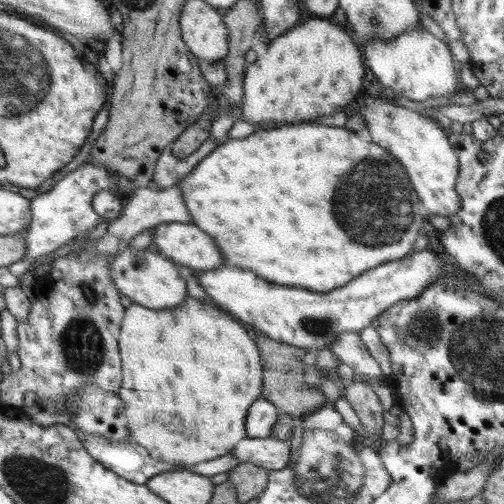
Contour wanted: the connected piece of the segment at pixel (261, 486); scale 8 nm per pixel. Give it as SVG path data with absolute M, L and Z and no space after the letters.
M240 463L229 471L228 481L234 485L240 503L248 503L264 492L268 472L267 468L252 463Z

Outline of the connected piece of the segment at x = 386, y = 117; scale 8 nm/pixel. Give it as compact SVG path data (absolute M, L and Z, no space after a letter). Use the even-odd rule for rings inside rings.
M364 96L364 101L359 111L364 116L366 128L370 128L368 138L388 150L402 164L427 215L448 219L458 215L462 209L456 193L460 164L438 121L394 102L383 101L378 96Z

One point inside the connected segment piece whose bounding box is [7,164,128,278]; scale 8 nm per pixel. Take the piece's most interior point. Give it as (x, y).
(64, 211)

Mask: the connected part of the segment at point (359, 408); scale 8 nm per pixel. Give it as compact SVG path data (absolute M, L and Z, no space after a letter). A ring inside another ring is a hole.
M356 379L352 385L345 387L345 390L346 400L356 412L364 430L368 434L380 436L385 422L382 416L385 410L375 388L364 380Z

